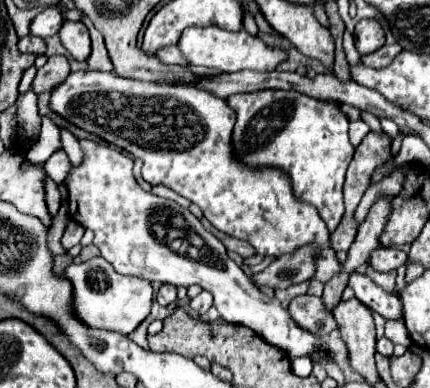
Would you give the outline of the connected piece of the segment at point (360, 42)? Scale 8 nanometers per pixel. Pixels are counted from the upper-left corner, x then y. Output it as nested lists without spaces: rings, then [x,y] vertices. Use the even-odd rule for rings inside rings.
[[[364,18],[356,24],[354,30],[354,42],[360,54],[370,54],[374,50],[378,50],[380,46],[384,46],[386,38],[384,38],[384,30],[380,26],[380,22],[376,18]]]

